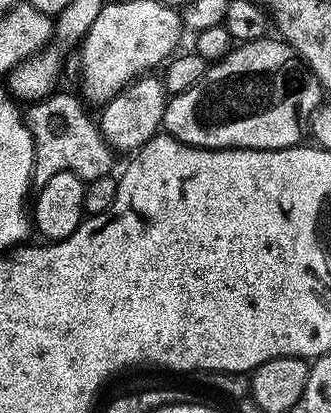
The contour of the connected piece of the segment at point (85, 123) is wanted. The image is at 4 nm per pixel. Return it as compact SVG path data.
M53 92L44 98L29 104L26 109L28 130L36 144L36 172L40 179L53 177L67 169L73 170L84 180L93 181L109 176L112 170L114 150L100 134L99 124L87 113L85 102L79 96L71 97L68 93Z

